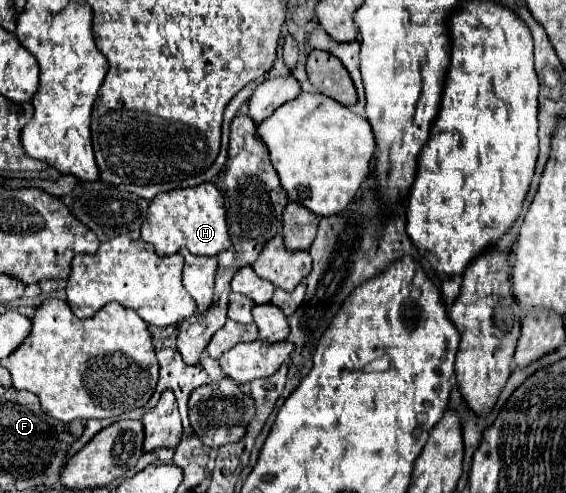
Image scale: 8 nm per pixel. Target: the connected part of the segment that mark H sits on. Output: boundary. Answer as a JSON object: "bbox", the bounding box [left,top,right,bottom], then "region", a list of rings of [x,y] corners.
{"bbox":[141,183,231,255],"region":[[[201,183],[197,187],[159,193],[149,203],[147,217],[141,225],[141,239],[151,243],[157,255],[173,255],[181,247],[187,247],[193,255],[219,255],[231,247],[221,191],[215,183]]]}

